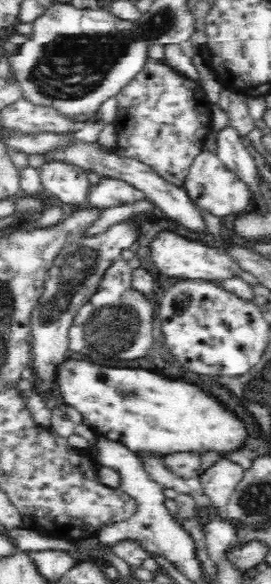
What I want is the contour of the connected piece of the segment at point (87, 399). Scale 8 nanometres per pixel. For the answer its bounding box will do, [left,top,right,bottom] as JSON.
[55,353,248,458]

